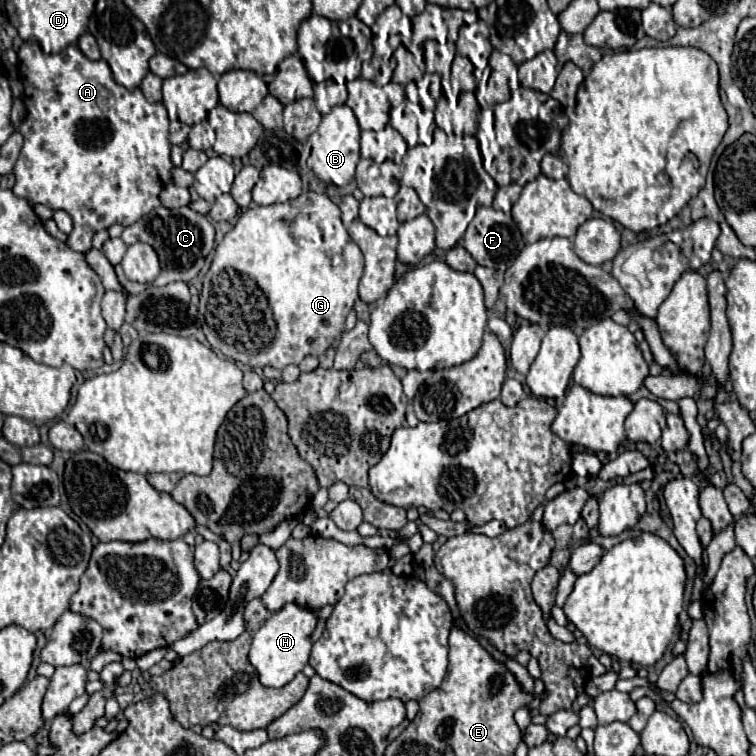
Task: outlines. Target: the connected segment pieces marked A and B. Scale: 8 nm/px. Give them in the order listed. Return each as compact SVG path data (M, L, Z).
M24 41L18 49L18 71L24 85L28 115L18 129L24 135L24 147L14 165L16 185L12 191L18 197L42 203L54 211L66 211L74 221L74 231L68 235L66 243L74 251L88 253L96 231L108 229L114 223L124 227L132 225L160 205L158 193L162 191L162 182L167 184L171 180L173 168L168 113L162 103L146 101L140 89L128 91L126 87L120 87L112 79L112 71L108 71L104 59L90 61L76 45L68 45L64 51L48 55L38 41Z
M338 105L328 115L322 115L322 123L318 127L320 144L312 144L311 154L308 157L308 167L318 175L324 183L334 183L338 187L344 187L356 171L356 163L360 159L360 127L356 123L356 117L348 107Z

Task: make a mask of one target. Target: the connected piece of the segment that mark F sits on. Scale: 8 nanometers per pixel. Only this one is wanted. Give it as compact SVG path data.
M480 207L476 211L476 217L472 219L472 223L466 229L462 245L466 247L466 251L474 257L474 261L478 265L504 273L512 265L512 259L516 259L516 255L524 249L524 239L520 235L518 225L514 223L512 215L496 211L494 207Z

